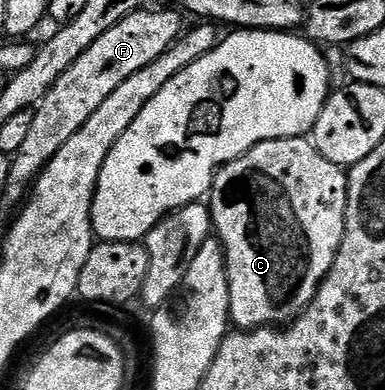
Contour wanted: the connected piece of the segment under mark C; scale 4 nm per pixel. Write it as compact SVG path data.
M292 136L278 140L264 140L255 145L247 154L235 158L229 164L223 164L217 169L213 178L213 187L209 189L207 203L209 212L213 215L213 226L216 239L225 245L225 261L229 275L229 303L230 321L238 329L252 330L254 328L267 328L270 326L288 326L298 320L309 308L321 284L333 268L337 255L341 250L341 243L345 237L345 219L347 218L347 198L349 197L349 178L346 169L339 167L335 162L323 158L319 154L316 144L305 136Z

